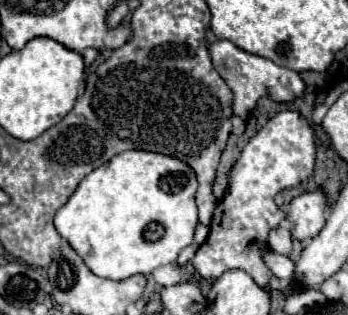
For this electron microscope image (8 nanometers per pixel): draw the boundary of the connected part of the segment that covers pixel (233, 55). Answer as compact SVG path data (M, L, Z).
M230 41L210 43L208 53L214 63L214 69L220 73L220 77L228 83L228 87L234 93L234 115L238 115L238 117L248 117L260 97L270 97L276 103L288 103L306 93L306 83L302 81L298 71L280 67L270 59L246 53L238 47L234 47L234 43L230 43Z

